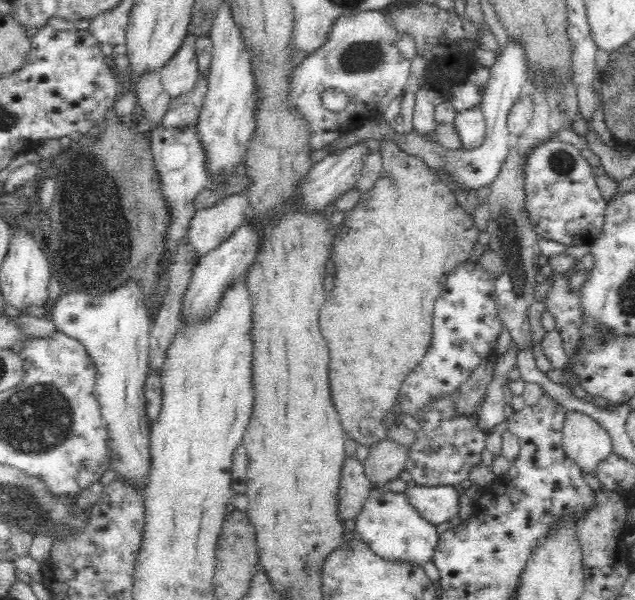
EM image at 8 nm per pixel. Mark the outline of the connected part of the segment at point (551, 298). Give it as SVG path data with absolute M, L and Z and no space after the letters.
M553 274L552 290L546 292L545 308L555 318L556 328L562 335L564 351L566 354L575 350L575 344L579 342L579 326L582 322L582 310L579 306L579 292L569 292L567 278L561 274Z

